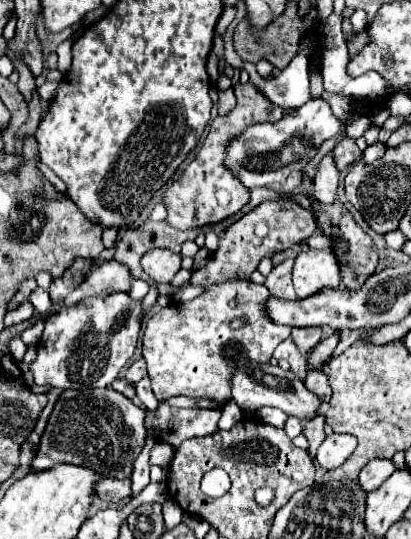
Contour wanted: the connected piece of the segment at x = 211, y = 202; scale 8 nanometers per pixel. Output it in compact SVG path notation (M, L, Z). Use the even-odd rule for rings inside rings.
M249 81L249 83L237 83L235 87L235 97L237 97L237 107L227 113L225 117L215 117L209 127L209 135L197 153L197 157L189 163L189 167L183 171L181 179L177 179L163 195L169 215L167 223L177 227L177 229L191 229L207 223L217 223L233 213L237 213L247 201L249 201L249 191L243 187L243 183L233 175L233 171L225 165L227 157L227 145L241 135L247 127L257 125L257 123L275 122L284 116L284 110L267 101L267 97Z

